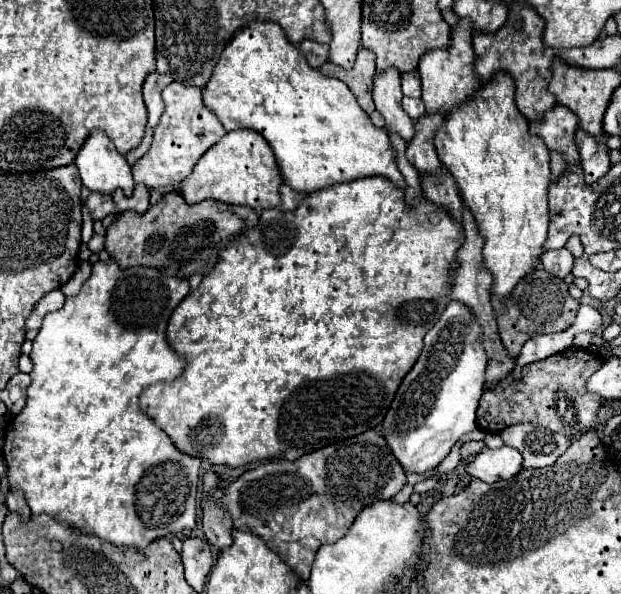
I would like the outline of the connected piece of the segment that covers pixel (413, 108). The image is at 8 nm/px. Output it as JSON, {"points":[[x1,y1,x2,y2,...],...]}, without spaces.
{"points":[[404,97,404,99,402,99,402,107,404,107,404,111,406,111,412,119,418,119,420,115,426,113,426,107,424,107,424,101,422,101,422,99]]}

